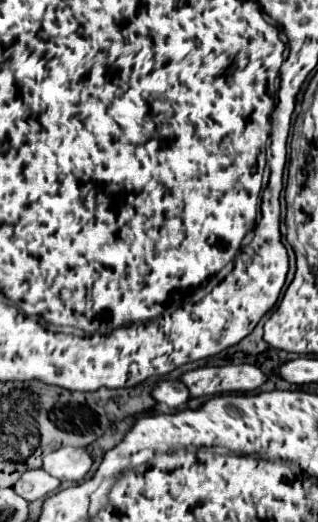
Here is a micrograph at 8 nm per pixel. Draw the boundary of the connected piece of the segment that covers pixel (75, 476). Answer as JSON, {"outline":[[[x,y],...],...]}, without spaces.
{"outline":[[[61,447],[43,457],[43,469],[61,481],[81,481],[93,465],[85,447]]]}

